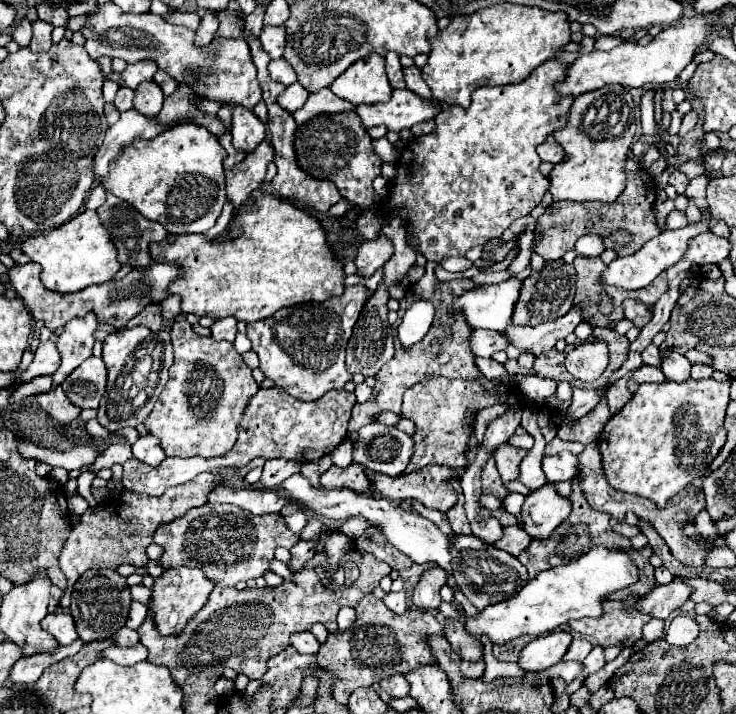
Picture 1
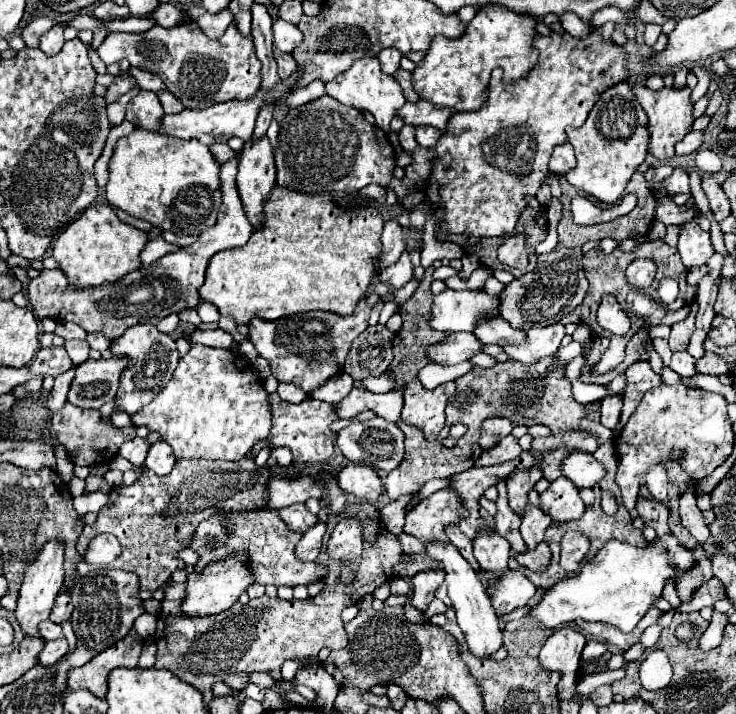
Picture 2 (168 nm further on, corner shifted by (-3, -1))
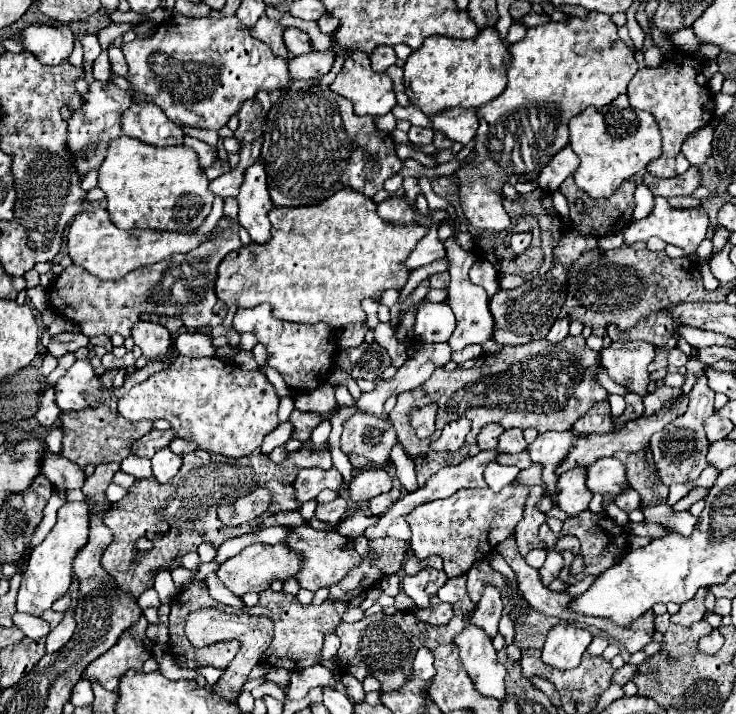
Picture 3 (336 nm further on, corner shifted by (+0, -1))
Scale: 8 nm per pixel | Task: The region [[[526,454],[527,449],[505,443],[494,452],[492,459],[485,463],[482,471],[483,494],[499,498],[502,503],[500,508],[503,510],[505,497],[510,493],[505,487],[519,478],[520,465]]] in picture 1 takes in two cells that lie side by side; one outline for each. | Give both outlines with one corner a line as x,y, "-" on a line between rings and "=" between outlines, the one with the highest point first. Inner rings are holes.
509,443
502,444
502,447
494,452
492,459
495,459
504,486
519,478
520,465
526,454
528,454
527,449
511,446
=
490,459
485,463
485,467
482,471
482,491
483,494
490,494
501,500
501,507
504,508
504,500
510,492
507,492
506,486
500,480
500,474
496,467
495,459

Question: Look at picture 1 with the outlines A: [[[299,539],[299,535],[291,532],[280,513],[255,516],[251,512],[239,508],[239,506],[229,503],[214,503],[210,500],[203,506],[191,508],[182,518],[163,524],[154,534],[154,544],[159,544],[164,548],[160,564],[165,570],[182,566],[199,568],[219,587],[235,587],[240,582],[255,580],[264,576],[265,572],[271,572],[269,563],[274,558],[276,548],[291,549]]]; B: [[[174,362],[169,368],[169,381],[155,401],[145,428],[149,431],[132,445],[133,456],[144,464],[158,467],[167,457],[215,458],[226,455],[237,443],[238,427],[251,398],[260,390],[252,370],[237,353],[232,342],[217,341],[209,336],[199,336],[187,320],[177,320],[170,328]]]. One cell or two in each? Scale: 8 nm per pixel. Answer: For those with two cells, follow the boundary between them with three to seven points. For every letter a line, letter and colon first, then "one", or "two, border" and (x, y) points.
A: one
B: two, border (149, 434), (151, 433), (159, 440), (162, 450), (167, 456)

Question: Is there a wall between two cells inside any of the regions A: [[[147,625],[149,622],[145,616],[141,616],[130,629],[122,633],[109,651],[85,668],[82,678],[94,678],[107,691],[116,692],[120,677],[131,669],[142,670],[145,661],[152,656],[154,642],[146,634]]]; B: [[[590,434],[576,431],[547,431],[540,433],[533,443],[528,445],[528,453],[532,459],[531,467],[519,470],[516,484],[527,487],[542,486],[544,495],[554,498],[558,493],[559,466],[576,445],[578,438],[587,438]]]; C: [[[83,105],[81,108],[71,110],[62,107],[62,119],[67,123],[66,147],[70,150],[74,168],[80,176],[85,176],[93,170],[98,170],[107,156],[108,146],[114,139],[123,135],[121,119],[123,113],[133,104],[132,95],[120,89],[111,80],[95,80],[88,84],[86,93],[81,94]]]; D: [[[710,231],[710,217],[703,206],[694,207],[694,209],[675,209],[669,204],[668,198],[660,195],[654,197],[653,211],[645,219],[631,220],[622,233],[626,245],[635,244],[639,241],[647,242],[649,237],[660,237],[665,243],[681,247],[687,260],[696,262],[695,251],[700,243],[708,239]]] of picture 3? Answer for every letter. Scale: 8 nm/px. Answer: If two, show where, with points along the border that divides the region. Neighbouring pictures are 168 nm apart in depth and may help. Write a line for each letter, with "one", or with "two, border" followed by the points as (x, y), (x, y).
A: one
B: two, border (532, 463), (535, 462), (540, 467), (542, 485)
C: one
D: one

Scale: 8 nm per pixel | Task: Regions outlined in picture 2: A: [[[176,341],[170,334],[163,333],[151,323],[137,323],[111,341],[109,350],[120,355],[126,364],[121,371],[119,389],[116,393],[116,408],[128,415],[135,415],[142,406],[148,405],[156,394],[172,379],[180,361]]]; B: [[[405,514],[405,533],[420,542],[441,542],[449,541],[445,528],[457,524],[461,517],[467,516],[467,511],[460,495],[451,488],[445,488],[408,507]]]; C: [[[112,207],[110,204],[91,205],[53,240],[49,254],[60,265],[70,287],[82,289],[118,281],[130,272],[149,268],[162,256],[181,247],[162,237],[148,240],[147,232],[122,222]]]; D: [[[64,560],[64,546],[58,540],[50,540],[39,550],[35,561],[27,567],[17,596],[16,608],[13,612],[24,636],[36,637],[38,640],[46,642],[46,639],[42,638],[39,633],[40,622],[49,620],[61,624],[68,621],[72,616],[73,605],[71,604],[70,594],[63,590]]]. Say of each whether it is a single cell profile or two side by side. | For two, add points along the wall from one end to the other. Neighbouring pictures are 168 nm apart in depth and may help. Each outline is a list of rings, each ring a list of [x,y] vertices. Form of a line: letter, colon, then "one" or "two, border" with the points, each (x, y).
A: one
B: one
C: two, border (149, 240), (139, 252), (140, 269)
D: two, border (62, 589), (54, 599), (49, 612), (49, 619)

